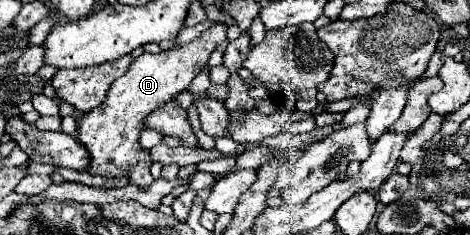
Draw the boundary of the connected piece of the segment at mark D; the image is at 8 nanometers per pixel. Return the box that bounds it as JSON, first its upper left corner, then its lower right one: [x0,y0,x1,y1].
[79,22,227,186]

